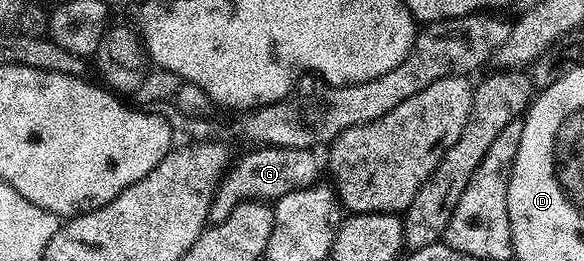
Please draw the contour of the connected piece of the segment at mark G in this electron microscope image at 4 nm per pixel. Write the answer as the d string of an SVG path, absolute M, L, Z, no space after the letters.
M256 146L255 151L243 156L226 172L225 178L215 188L211 199L209 219L211 223L220 223L229 217L237 205L248 201L274 201L285 197L285 193L314 187L325 175L325 163L319 160L319 151L310 147L269 147Z

